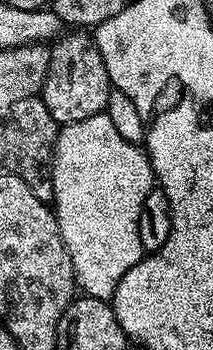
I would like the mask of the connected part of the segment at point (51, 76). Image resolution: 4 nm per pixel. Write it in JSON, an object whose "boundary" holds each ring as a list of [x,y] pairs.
{"boundary":[[[70,30],[59,35],[50,48],[48,74],[40,98],[48,106],[48,114],[60,126],[80,122],[105,112],[112,91],[108,70],[104,70],[104,58],[94,45],[93,35],[86,30]]]}

